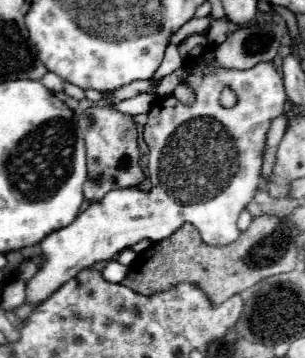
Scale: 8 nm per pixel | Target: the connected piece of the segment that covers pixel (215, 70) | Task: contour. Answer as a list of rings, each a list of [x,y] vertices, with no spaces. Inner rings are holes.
[[[206,48],[198,58],[188,62],[188,76],[184,84],[196,94],[192,106],[186,106],[174,96],[168,96],[162,102],[154,102],[148,112],[148,122],[144,126],[144,142],[150,148],[148,176],[152,180],[152,190],[110,190],[102,200],[92,202],[84,212],[80,212],[72,224],[48,234],[40,242],[44,264],[38,274],[26,284],[26,302],[38,304],[50,294],[54,294],[70,278],[74,278],[80,270],[90,268],[100,260],[112,260],[120,250],[130,248],[142,240],[160,242],[180,230],[186,222],[196,226],[202,234],[202,240],[210,246],[224,246],[238,238],[238,216],[262,184],[260,168],[266,146],[266,132],[270,128],[270,122],[284,114],[284,104],[288,102],[282,78],[272,62],[260,62],[260,70],[222,68],[214,60],[214,48]],[[226,86],[232,86],[234,92],[238,92],[238,104],[234,108],[220,106],[220,92]]]

